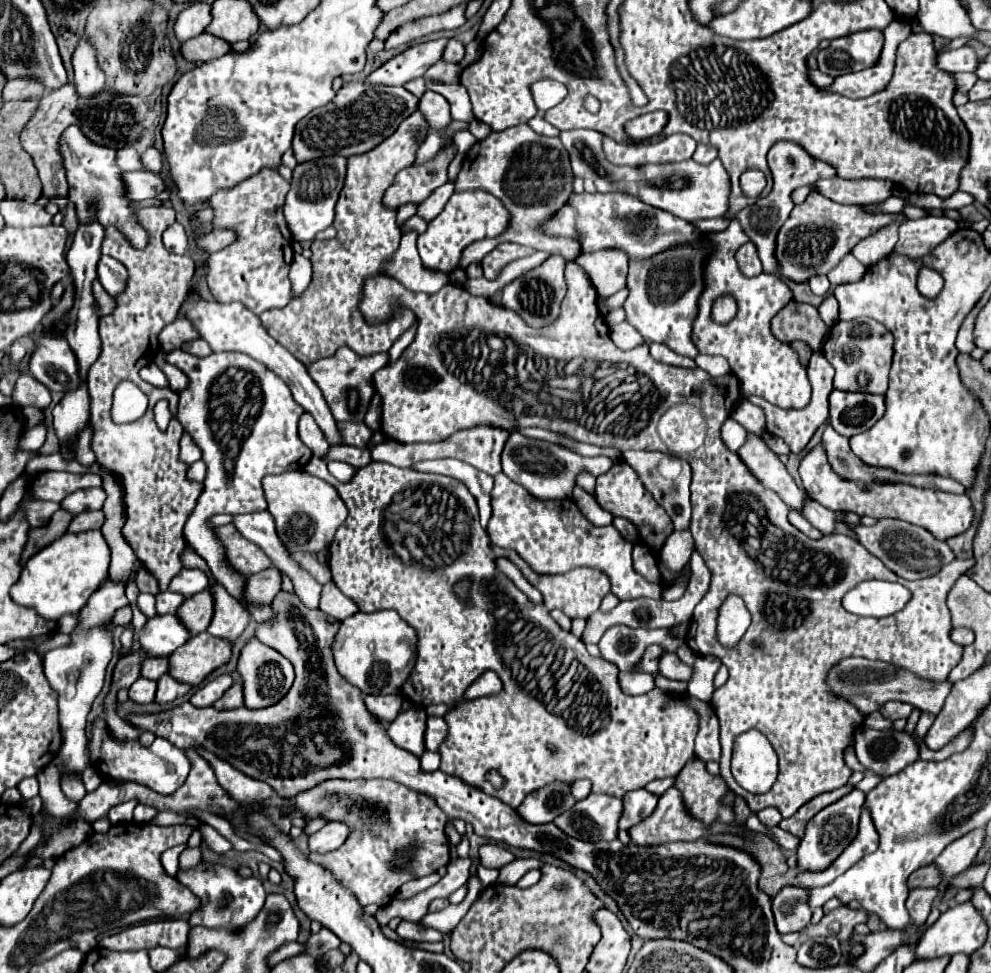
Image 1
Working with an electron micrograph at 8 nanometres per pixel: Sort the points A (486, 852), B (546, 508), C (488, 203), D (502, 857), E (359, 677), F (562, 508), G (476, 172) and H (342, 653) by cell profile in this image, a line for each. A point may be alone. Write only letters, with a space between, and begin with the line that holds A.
A D
B F
C
E H
G

